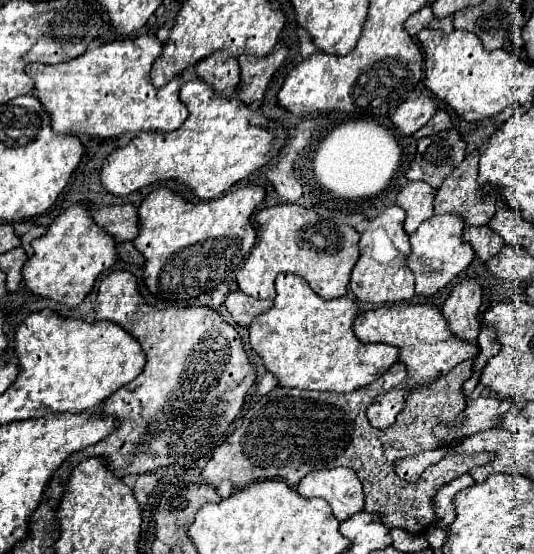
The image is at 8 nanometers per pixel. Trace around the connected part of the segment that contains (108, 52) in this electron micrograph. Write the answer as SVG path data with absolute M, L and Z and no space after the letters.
M153 32L141 36L117 38L99 48L91 48L81 56L77 56L75 60L63 64L31 64L27 66L27 74L35 82L33 94L41 100L41 104L49 112L53 130L59 134L73 132L79 136L89 134L99 138L115 138L125 132L149 132L149 130L171 132L183 124L183 120L187 118L187 108L183 108L183 102L179 98L181 76L175 76L163 88L155 88L151 82L151 66L159 56L159 52L163 50L163 46L165 44L157 40Z

